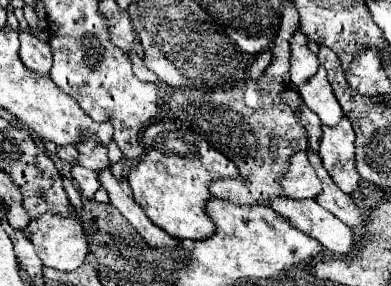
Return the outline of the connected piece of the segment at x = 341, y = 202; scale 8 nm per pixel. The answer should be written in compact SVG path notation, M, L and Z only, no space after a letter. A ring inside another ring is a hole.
M308 150L308 162L314 166L320 182L322 182L322 192L316 196L316 202L320 206L324 206L330 214L334 214L336 218L340 218L344 224L348 224L350 228L358 228L364 224L364 214L362 210L354 204L354 200L344 194L328 176L326 168L322 166L320 156L314 150Z

